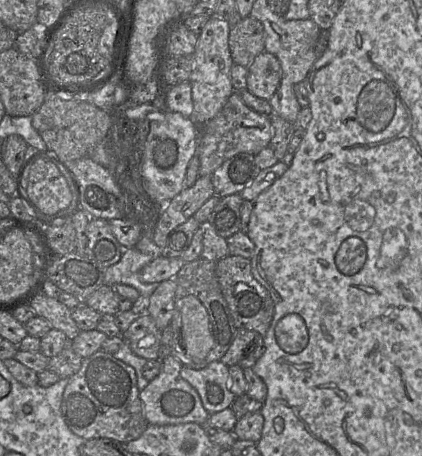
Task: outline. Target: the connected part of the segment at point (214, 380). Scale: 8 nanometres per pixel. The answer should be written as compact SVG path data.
M213 361L200 370L183 366L180 376L197 391L209 414L231 407L236 397L230 390L229 367L221 361Z

